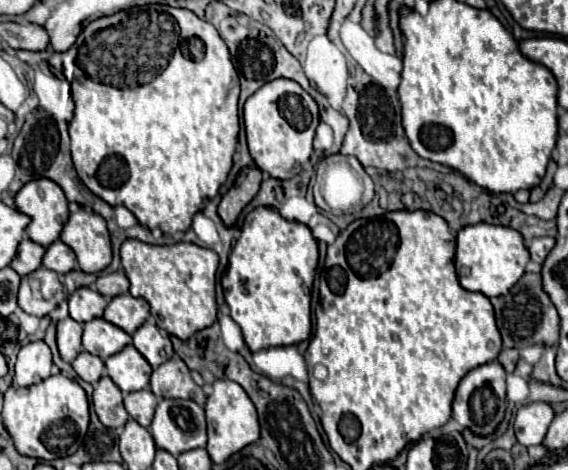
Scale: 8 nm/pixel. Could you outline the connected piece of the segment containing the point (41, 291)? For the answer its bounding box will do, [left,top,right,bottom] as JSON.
[18,268,64,316]

